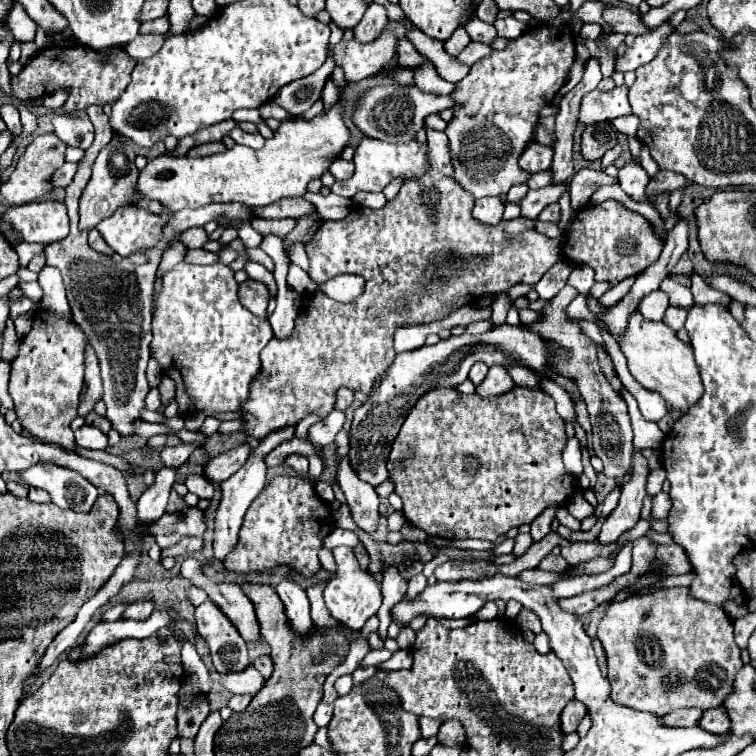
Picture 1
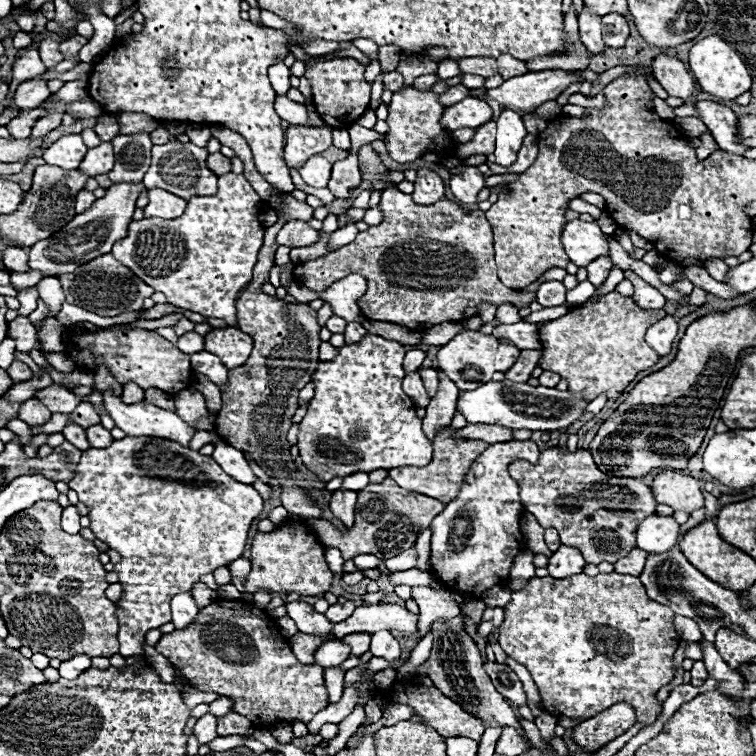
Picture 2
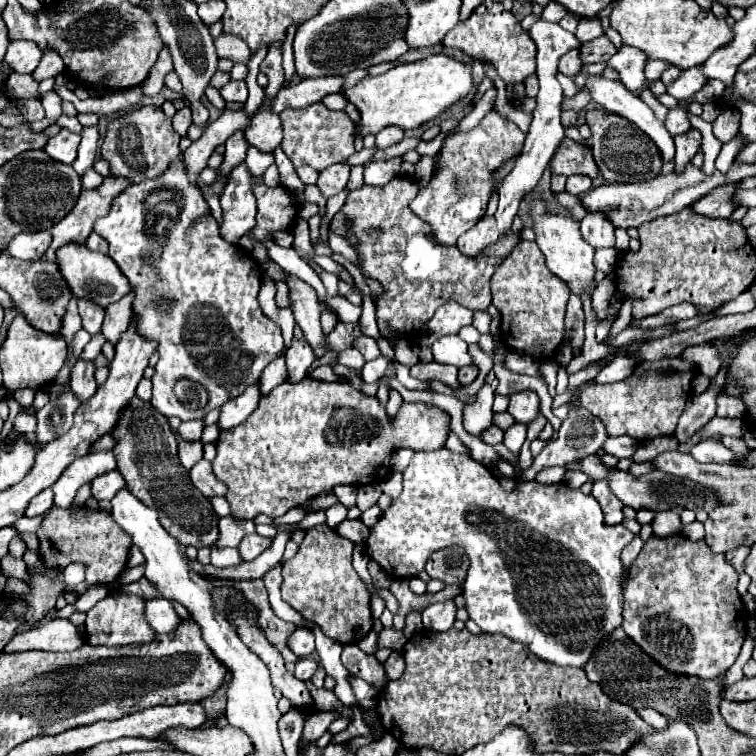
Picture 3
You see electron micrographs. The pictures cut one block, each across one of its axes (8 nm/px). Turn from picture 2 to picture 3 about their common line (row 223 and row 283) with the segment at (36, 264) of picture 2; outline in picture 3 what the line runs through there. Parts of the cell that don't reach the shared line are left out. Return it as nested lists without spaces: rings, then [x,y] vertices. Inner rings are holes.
[[[68,244],[68,246],[62,246],[56,252],[56,256],[58,256],[56,264],[60,266],[60,272],[64,274],[68,286],[72,288],[74,296],[78,296],[78,298],[90,298],[98,306],[106,308],[108,304],[116,302],[116,292],[130,292],[128,278],[124,278],[124,274],[120,274],[120,268],[116,266],[116,262],[112,262],[112,258],[106,254],[90,252],[84,244],[82,246]]]

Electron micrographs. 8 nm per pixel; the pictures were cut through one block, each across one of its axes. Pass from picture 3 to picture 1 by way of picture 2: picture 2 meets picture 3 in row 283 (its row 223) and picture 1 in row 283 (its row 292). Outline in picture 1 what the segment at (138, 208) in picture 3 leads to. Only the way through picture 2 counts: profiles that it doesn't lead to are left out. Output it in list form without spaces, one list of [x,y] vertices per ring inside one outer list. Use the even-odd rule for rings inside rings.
[[[180,262],[172,272],[168,272],[164,276],[164,284],[162,284],[162,292],[158,298],[158,310],[156,316],[152,320],[152,332],[154,332],[154,358],[158,360],[160,368],[170,374],[170,376],[178,376],[172,378],[176,382],[176,400],[180,406],[180,414],[192,414],[192,412],[204,412],[206,416],[212,416],[214,412],[236,412],[240,408],[240,404],[248,398],[248,390],[250,390],[250,380],[256,376],[256,372],[260,370],[260,352],[262,348],[272,340],[272,328],[270,322],[266,318],[258,318],[254,314],[250,314],[238,300],[238,282],[234,280],[234,272],[228,266],[192,266],[186,262]]]

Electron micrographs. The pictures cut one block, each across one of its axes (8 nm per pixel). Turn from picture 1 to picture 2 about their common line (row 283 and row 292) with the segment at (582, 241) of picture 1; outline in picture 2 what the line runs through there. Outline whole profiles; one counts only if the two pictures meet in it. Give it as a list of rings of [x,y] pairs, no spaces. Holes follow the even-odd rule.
[[[612,290],[598,300],[568,310],[562,318],[542,324],[538,330],[544,346],[542,370],[560,374],[568,382],[568,392],[580,394],[588,402],[600,394],[618,398],[638,372],[656,364],[658,354],[646,344],[644,334],[652,322],[664,316],[664,310],[644,310],[632,298]]]

